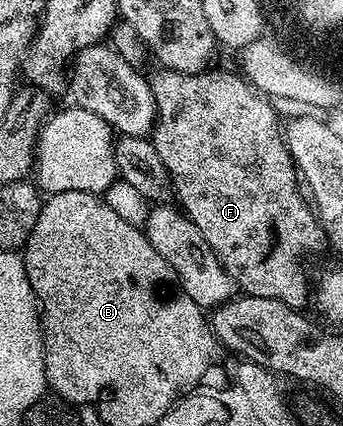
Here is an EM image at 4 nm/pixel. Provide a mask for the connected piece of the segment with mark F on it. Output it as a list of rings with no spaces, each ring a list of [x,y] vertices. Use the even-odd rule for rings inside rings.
[[[165,67],[158,71],[149,76],[157,113],[149,139],[169,170],[171,183],[175,185],[175,200],[181,210],[195,223],[197,230],[205,234],[205,242],[209,242],[213,254],[217,254],[225,270],[246,295],[273,298],[290,308],[306,309],[309,280],[307,284],[303,255],[324,243],[325,233],[297,183],[295,162],[287,149],[281,124],[279,128],[279,113],[270,99],[259,89],[252,88],[238,71],[185,74]]]

